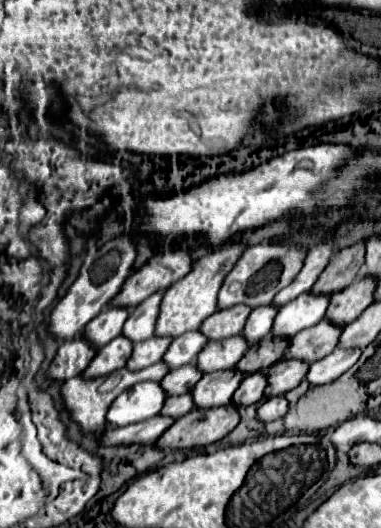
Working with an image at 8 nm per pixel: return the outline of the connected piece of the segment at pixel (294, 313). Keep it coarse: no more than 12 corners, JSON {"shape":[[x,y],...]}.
{"shape":[[301,294],[275,318],[273,334],[291,338],[325,318],[329,294]]}

